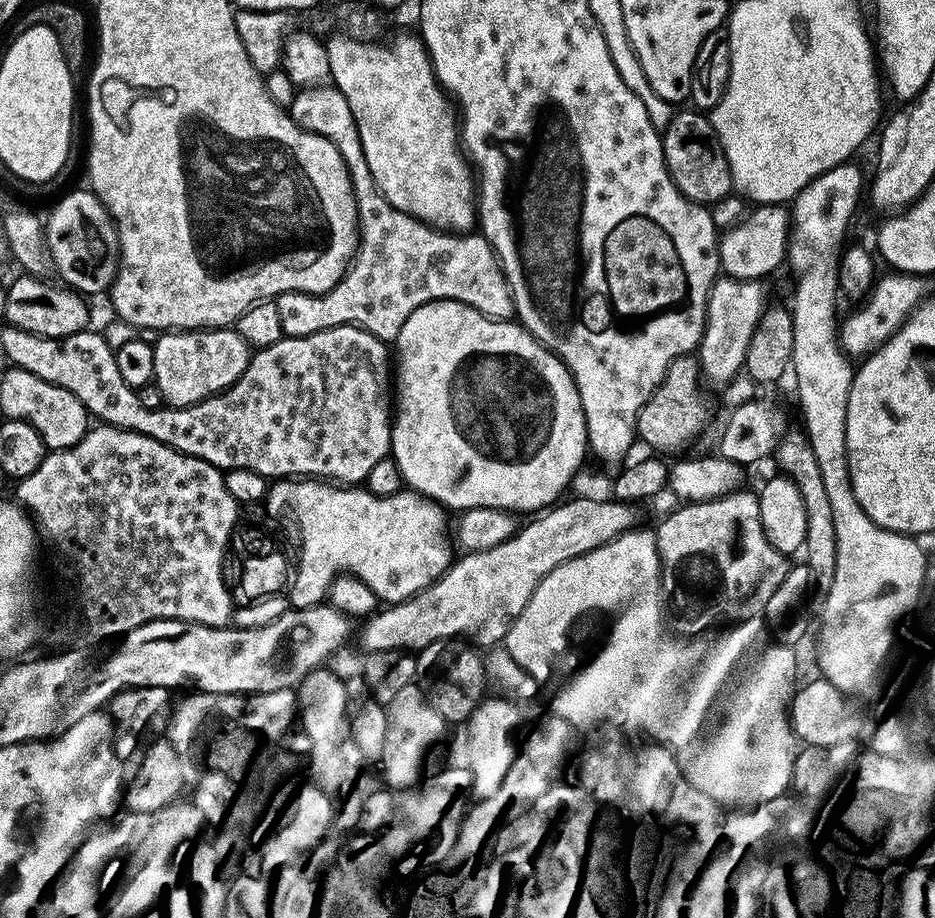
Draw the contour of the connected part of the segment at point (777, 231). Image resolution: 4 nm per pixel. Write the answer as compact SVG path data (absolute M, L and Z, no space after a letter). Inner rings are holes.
M761 205L753 210L742 222L730 228L719 241L720 267L727 279L758 282L766 279L766 276L774 275L780 267L785 267L788 238L792 230L789 209L784 206Z

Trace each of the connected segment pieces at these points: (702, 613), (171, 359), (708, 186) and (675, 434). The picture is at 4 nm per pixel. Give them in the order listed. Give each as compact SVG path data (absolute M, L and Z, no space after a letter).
M741 490L738 492L732 492L728 496L724 496L718 500L708 500L706 503L683 505L681 509L672 513L657 529L655 529L654 535L656 537L656 548L659 552L660 562L660 602L665 608L665 615L667 616L667 625L672 634L678 638L691 640L694 636L702 636L708 630L712 630L718 627L721 623L724 626L732 626L737 623L744 623L750 620L761 619L766 613L770 604L770 598L779 586L782 586L782 582L786 580L791 572L792 566L789 559L782 555L780 552L774 550L769 540L766 538L761 524L760 518L760 506L757 495L749 490Z
M214 328L202 332L169 332L155 341L154 383L162 390L165 405L193 408L203 400L227 392L246 374L254 355L236 330Z
M688 110L677 111L668 127L662 132L668 173L672 175L672 181L687 200L713 206L719 200L733 195L734 185L730 162L726 158L724 147L720 145L716 127L712 125L711 119L699 110L684 111Z
M692 356L678 358L670 366L668 376L653 393L636 423L639 439L643 443L645 440L656 451L653 453L680 452L707 430L708 423L712 420L712 412L700 393L700 384L702 385L702 373L699 363Z

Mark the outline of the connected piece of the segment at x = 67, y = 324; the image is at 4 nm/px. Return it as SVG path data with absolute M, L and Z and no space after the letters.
M20 274L13 284L9 283L4 320L11 327L26 330L26 334L51 340L70 338L74 334L89 331L91 324L88 323L92 320L92 312L88 309L89 301L67 286L55 288L54 285L47 284L48 282L44 278Z

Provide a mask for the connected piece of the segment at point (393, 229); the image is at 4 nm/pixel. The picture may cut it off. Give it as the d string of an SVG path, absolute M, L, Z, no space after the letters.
M315 86L305 87L303 90L297 91L296 100L292 103L292 107L288 110L289 115L295 124L307 132L316 133L325 137L327 140L334 142L338 146L339 153L342 154L343 161L346 162L348 173L352 176L352 188L355 191L356 205L359 210L360 218L360 249L356 252L356 259L352 261L352 267L348 269L348 273L336 288L330 290L324 296L307 296L306 294L286 294L285 296L276 297L274 303L278 308L278 314L281 316L282 330L284 336L288 338L306 338L313 336L319 332L326 330L334 330L335 328L365 328L370 334L374 334L378 339L385 342L394 342L402 334L402 326L406 326L406 322L410 318L410 314L417 312L422 306L427 304L437 304L440 300L453 300L459 304L470 306L474 310L478 310L484 316L489 316L492 320L511 321L516 314L514 306L514 298L510 286L506 282L503 270L500 269L500 261L496 258L496 252L489 246L487 240L480 234L449 234L441 232L435 228L428 227L427 224L421 224L419 220L412 216L404 215L396 208L390 206L373 180L373 174L370 172L370 166L367 165L365 150L362 148L361 134L358 132L357 123L354 122L354 116L350 111L350 104L346 102L346 98L335 86Z

